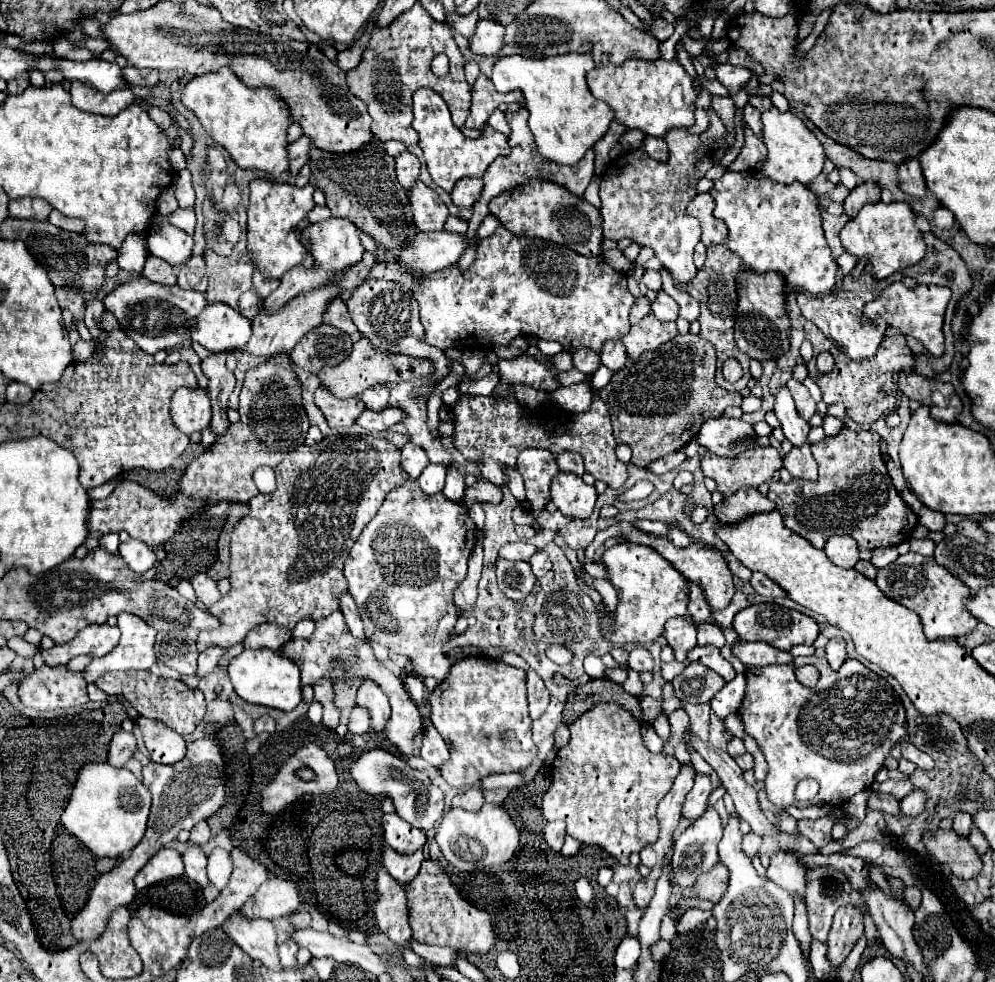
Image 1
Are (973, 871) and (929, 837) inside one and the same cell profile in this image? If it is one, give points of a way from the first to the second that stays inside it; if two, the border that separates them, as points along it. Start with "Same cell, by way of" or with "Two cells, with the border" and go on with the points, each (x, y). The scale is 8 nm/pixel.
Same cell, by way of (950, 860)

